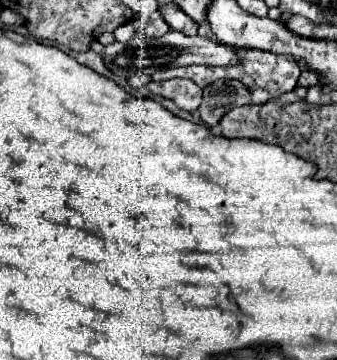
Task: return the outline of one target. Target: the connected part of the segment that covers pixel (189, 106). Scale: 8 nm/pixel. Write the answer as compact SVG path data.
M167 79L167 81L151 81L149 85L145 85L145 89L149 89L155 95L173 99L177 103L177 107L193 111L201 105L201 87L197 87L193 81L189 79Z

